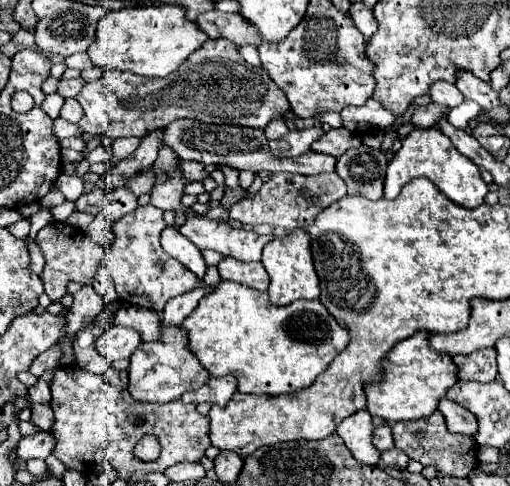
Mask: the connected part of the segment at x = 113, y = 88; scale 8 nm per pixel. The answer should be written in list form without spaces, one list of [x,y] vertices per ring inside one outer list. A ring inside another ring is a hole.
[[[208,39],[202,49],[166,79],[142,79],[128,71],[108,69],[98,81],[84,83],[76,99],[84,109],[78,127],[86,133],[112,139],[144,137],[154,129],[164,129],[176,119],[264,129],[280,113],[288,111],[286,95],[282,95],[268,73],[250,67],[238,53],[238,47],[228,39]]]

